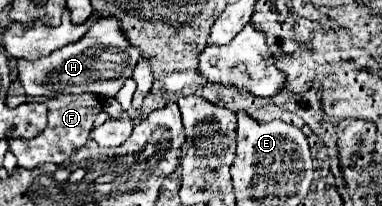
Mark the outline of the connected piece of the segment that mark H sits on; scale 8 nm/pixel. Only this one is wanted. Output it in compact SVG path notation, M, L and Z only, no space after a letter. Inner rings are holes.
M104 17L92 25L92 29L76 43L70 43L36 61L18 59L18 79L24 85L26 95L56 97L60 93L96 93L100 97L114 97L124 81L132 75L140 59L140 49L128 43L124 29L116 17Z

